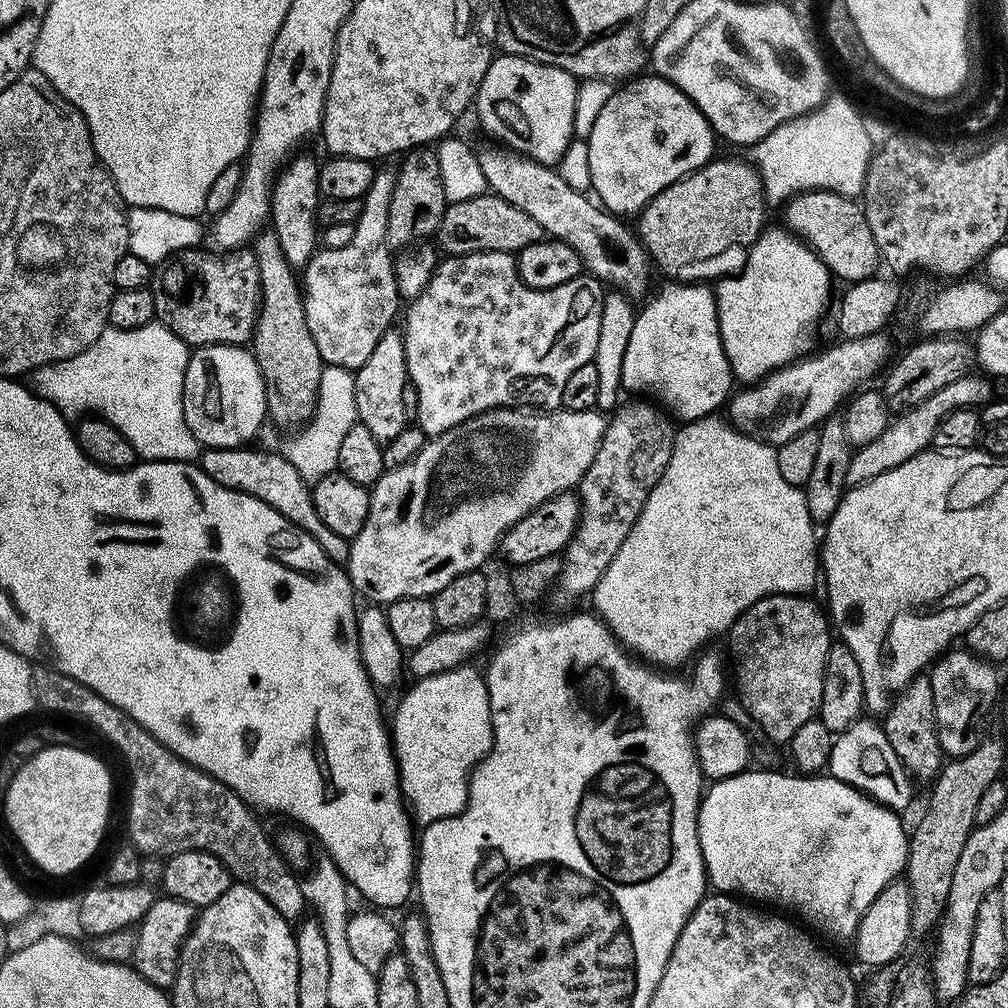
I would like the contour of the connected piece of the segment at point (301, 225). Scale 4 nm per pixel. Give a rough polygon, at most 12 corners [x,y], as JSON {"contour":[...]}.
{"contour":[[289,159],[272,185],[271,231],[294,270],[318,251],[317,161]]}

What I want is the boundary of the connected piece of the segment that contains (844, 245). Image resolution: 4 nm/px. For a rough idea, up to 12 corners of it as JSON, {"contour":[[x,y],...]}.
{"contour":[[799,192],[783,223],[837,281],[877,275],[878,242],[855,199]]}

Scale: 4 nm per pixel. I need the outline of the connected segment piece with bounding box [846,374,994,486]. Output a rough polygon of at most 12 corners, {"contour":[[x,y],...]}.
{"contour":[[987,375],[959,376],[855,449],[849,485],[869,484],[932,448],[954,410],[993,399]]}

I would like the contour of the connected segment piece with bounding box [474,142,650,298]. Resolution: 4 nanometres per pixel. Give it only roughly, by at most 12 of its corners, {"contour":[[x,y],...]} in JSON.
{"contour":[[495,142],[493,193],[565,240],[595,279],[649,295],[650,257],[623,219],[555,167]]}

